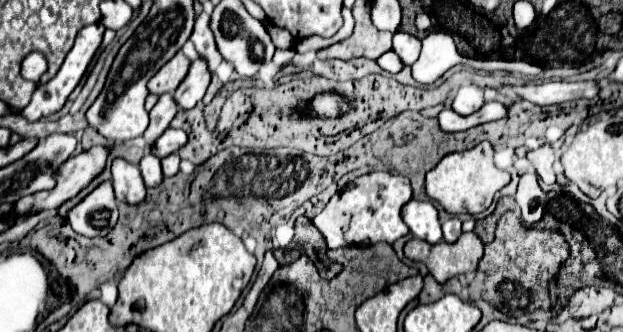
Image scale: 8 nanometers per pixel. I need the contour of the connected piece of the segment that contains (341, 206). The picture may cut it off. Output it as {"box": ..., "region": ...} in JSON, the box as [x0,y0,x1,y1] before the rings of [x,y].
{"box":[312,172,412,248],"region":[[[370,172],[366,176],[356,178],[342,192],[334,194],[326,204],[326,208],[312,218],[312,222],[326,238],[328,248],[342,248],[342,246],[364,248],[376,242],[394,244],[398,238],[408,234],[408,226],[400,216],[400,210],[408,200],[412,200],[412,188],[408,178],[390,172]]]}

